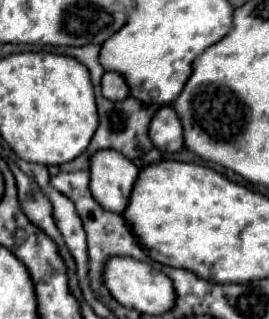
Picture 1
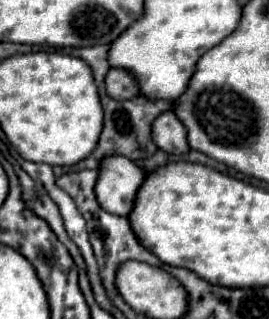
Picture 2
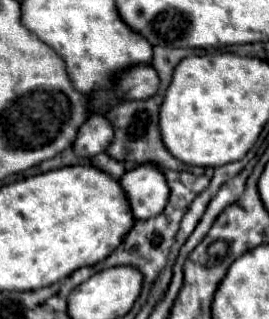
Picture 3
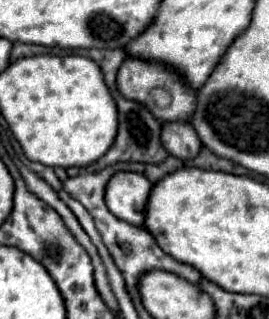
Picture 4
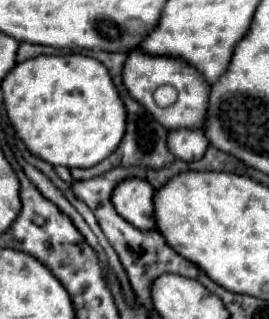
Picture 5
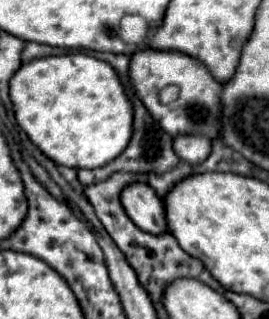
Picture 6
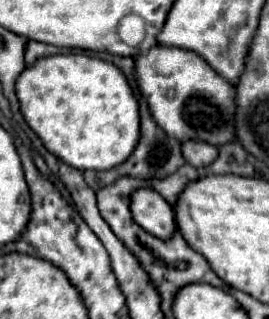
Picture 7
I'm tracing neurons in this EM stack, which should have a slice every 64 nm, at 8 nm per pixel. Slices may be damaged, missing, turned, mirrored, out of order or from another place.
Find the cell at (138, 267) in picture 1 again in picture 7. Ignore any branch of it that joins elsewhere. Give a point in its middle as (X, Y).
(206, 313)

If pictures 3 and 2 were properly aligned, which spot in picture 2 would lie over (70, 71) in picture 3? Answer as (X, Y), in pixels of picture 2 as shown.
(198, 71)

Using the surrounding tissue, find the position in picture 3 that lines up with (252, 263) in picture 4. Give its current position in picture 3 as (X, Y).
(16, 263)

